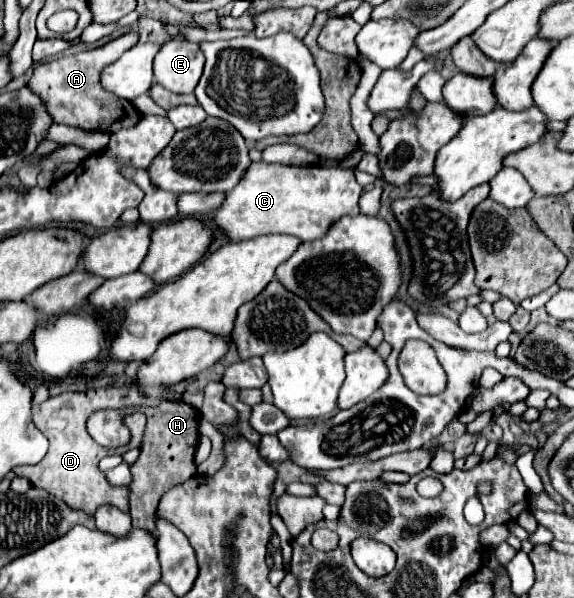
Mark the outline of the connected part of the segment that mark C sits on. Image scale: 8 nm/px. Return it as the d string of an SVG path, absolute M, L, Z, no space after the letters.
M254 161L248 167L248 173L238 181L238 185L226 193L224 203L220 209L212 211L212 223L218 225L230 241L242 241L258 235L280 233L280 235L294 235L300 241L314 241L316 237L324 237L328 227L344 215L358 215L358 199L362 187L354 179L354 171L340 169L340 167L292 167L282 163L266 163Z

